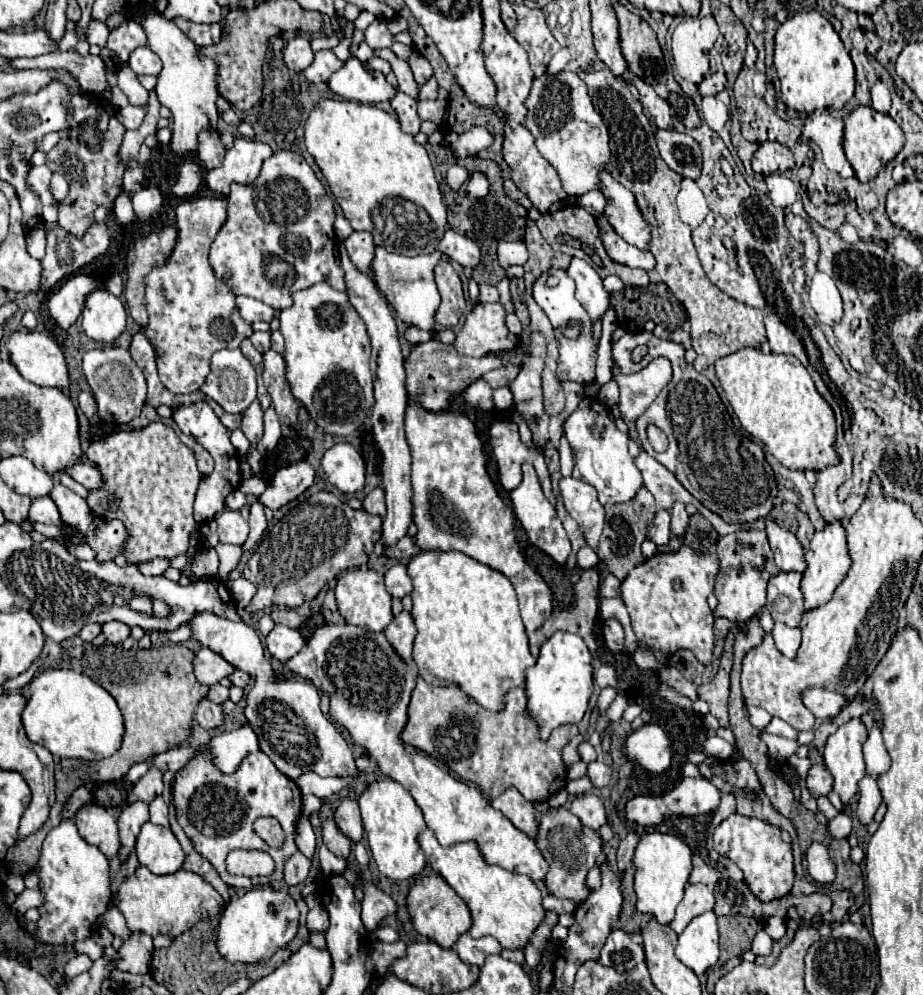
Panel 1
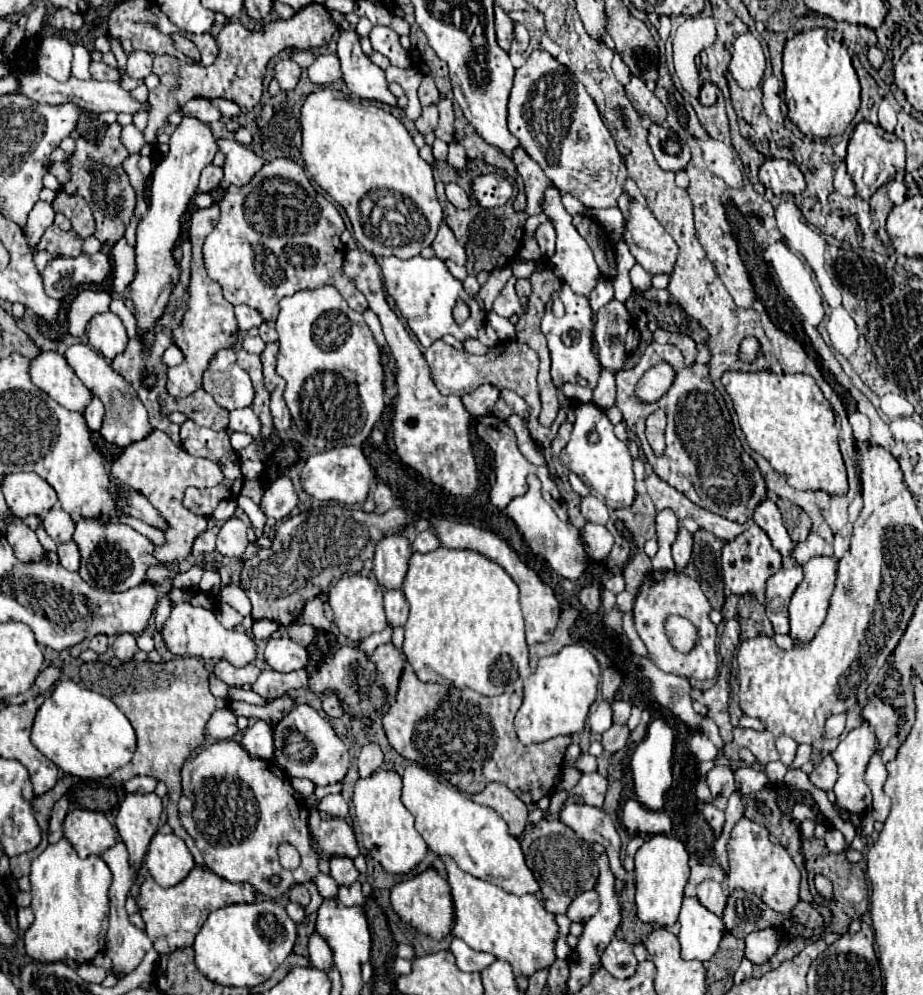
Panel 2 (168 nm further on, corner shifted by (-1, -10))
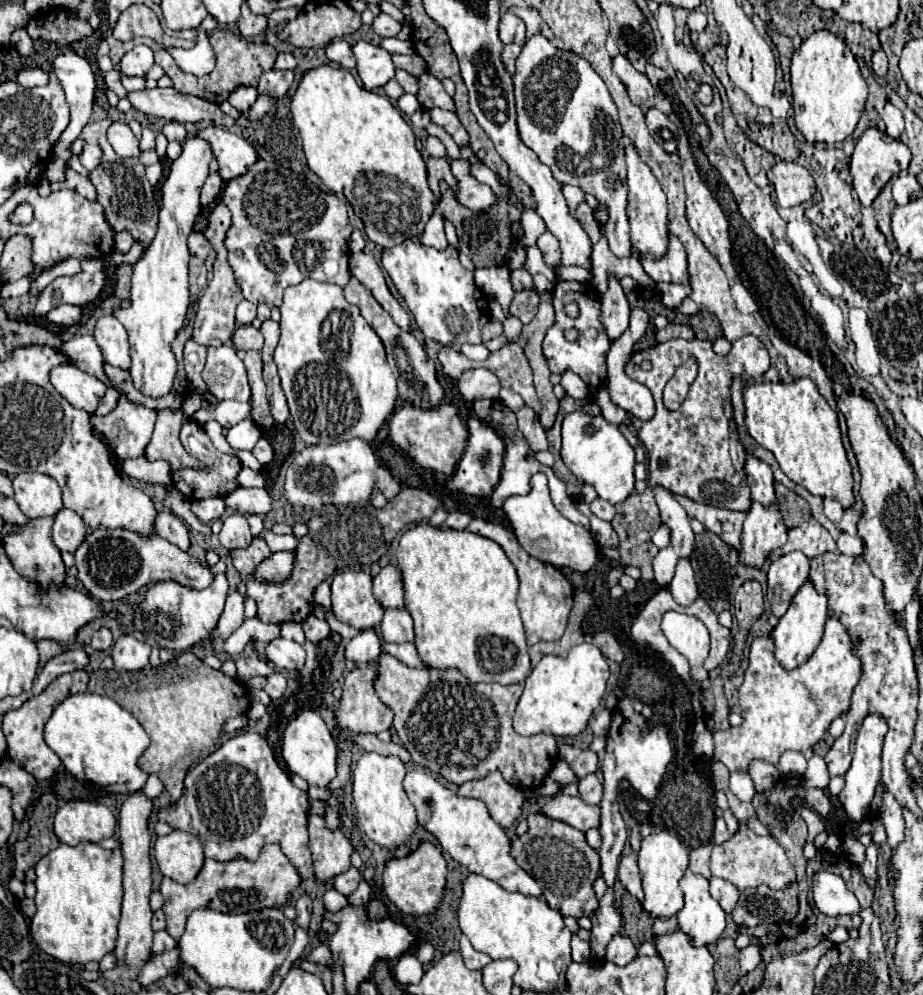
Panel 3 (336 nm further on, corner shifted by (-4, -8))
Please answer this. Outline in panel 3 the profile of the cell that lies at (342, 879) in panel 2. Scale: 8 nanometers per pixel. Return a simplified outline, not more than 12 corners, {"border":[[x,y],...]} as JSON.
{"border":[[351,866],[333,878],[333,888],[343,896],[357,888],[359,870]]}

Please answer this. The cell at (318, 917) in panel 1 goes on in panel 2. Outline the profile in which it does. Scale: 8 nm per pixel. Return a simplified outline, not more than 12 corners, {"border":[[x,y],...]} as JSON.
{"border":[[316,932],[308,950],[314,968],[328,972],[334,966],[332,950]]}

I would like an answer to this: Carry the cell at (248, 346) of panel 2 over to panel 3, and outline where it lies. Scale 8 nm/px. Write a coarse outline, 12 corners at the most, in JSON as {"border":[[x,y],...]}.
{"border":[[253,326],[233,334],[237,350],[261,350],[263,336]]}

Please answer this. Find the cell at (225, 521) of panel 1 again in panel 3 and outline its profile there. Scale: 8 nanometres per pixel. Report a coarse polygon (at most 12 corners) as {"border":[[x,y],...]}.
{"border":[[239,512],[225,518],[219,542],[227,550],[247,548],[251,530]]}

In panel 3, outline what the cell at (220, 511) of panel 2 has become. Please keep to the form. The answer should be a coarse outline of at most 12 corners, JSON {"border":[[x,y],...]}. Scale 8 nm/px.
{"border":[[221,498],[193,502],[191,510],[201,522],[223,516]]}

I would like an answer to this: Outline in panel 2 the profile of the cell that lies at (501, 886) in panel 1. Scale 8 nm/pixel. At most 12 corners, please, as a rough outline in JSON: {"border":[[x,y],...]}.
{"border":[[442,856],[452,934],[530,978],[554,964],[558,924]]}

